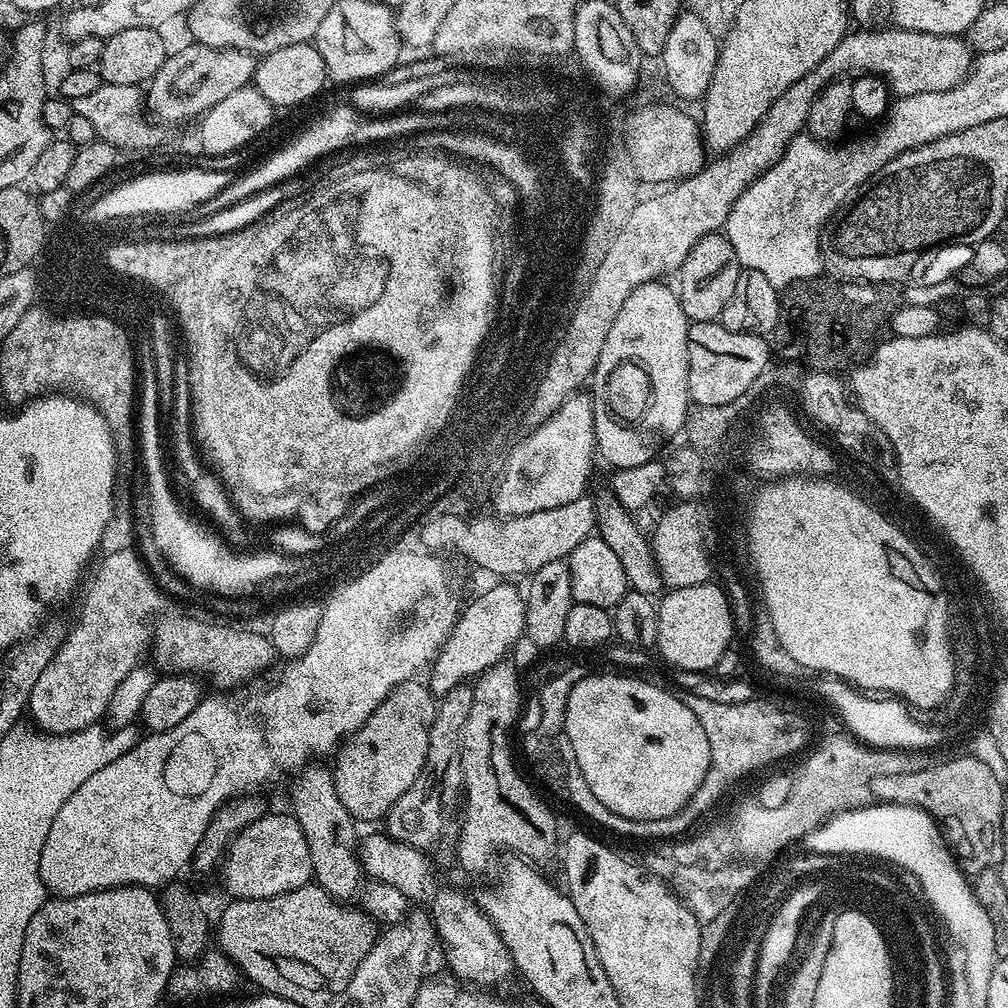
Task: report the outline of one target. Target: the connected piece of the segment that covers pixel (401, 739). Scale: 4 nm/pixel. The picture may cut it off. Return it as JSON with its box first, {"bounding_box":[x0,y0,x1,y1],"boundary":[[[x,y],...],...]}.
{"bounding_box":[334,678,438,821],"boundary":[[[413,678],[404,684],[399,684],[380,703],[378,710],[374,710],[370,714],[368,721],[358,731],[347,737],[335,753],[334,775],[338,798],[342,802],[342,806],[346,806],[346,810],[357,821],[376,820],[379,816],[380,819],[387,817],[394,802],[398,802],[398,798],[402,798],[402,794],[406,794],[406,790],[410,790],[410,786],[414,786],[414,782],[422,770],[428,749],[428,735],[434,722],[438,700],[428,689],[427,683],[420,681],[419,684],[418,681],[419,679]]]}

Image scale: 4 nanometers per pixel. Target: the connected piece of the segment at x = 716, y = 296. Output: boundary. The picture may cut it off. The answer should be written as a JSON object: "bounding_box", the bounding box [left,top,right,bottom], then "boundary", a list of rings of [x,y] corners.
{"bounding_box":[678,232,741,322],"boundary":[[[710,232],[703,236],[690,254],[686,254],[686,262],[682,262],[678,273],[678,295],[685,318],[689,322],[719,321],[724,315],[724,307],[730,298],[734,298],[734,286],[738,286],[741,271],[741,262],[734,254],[734,246],[730,246],[727,235]]]}

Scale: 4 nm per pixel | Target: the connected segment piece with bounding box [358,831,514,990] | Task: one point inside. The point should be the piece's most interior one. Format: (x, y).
(475, 951)

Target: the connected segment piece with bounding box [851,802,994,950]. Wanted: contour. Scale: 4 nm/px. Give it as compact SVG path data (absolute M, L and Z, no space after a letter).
M879 802L871 806L856 806L851 809L856 816L856 830L852 830L852 840L854 840L854 849L863 849L869 852L884 853L886 856L898 858L903 861L908 868L915 869L920 875L920 879L927 884L928 893L931 893L933 900L940 907L940 912L944 913L947 920L952 920L964 936L972 936L970 948L978 946L984 942L984 936L994 936L993 934L993 917L990 912L982 907L975 893L969 877L960 871L959 864L956 863L949 847L944 843L944 837L936 823L927 812L920 808L914 808L907 804L881 804Z

